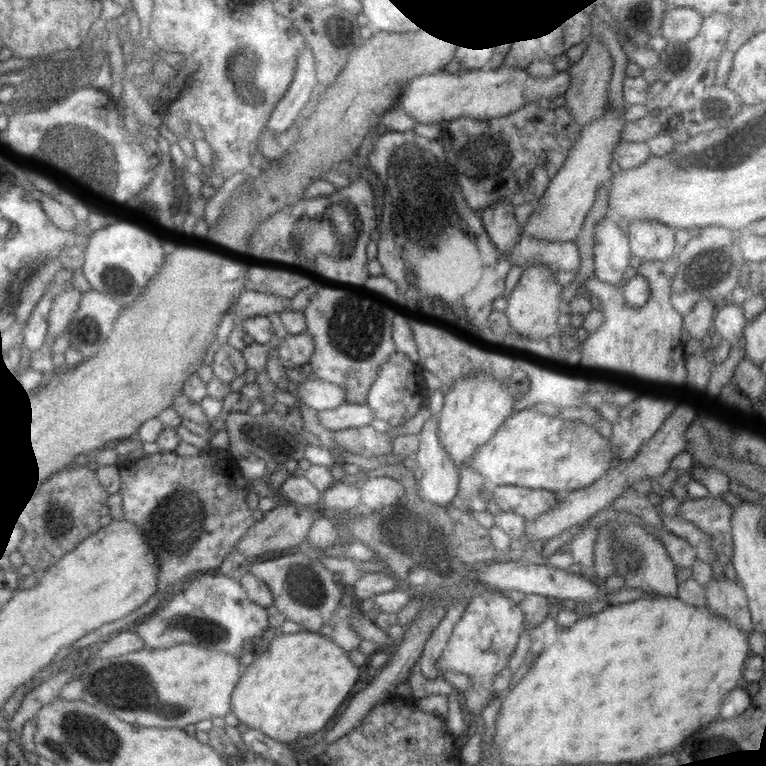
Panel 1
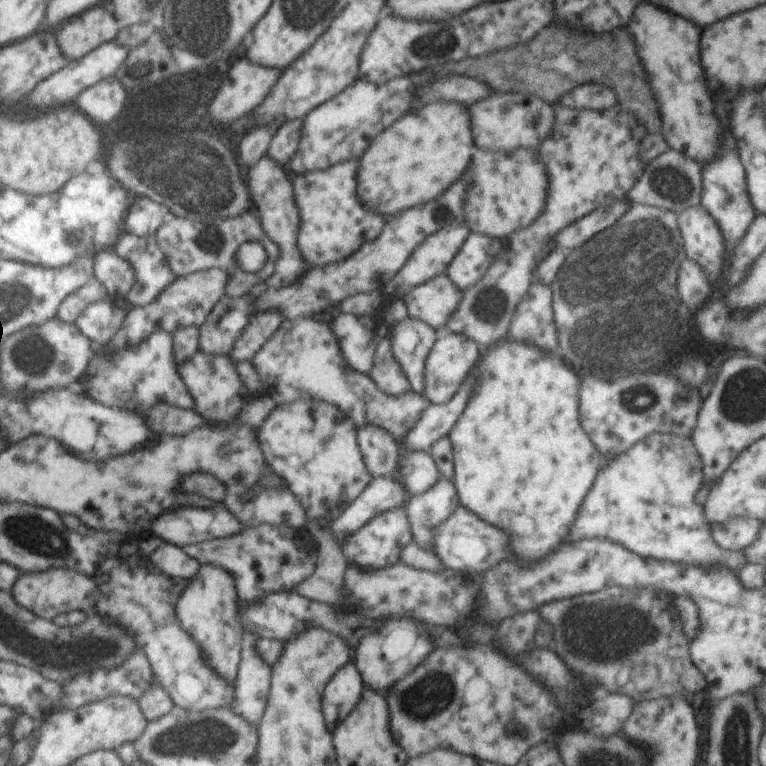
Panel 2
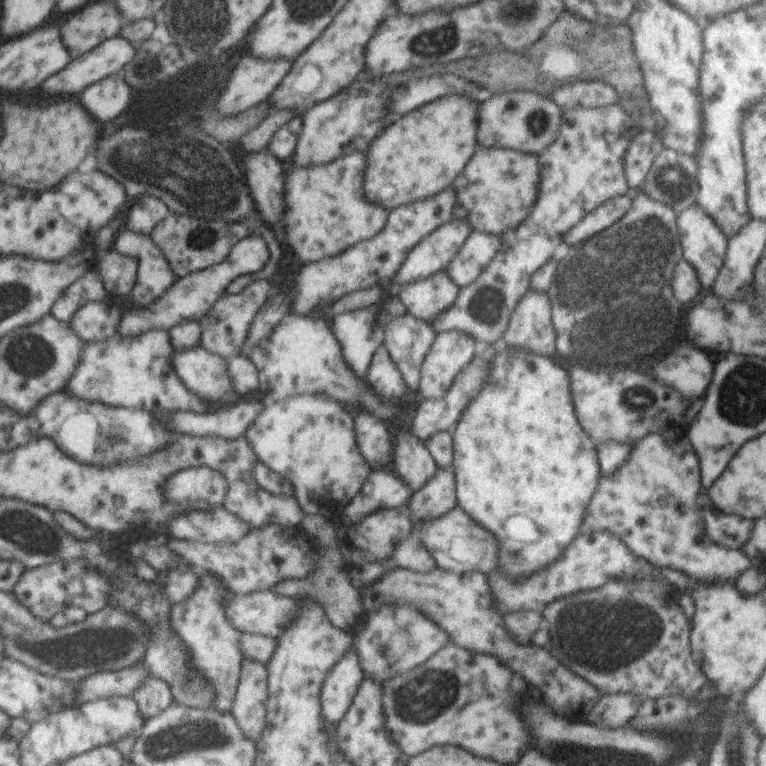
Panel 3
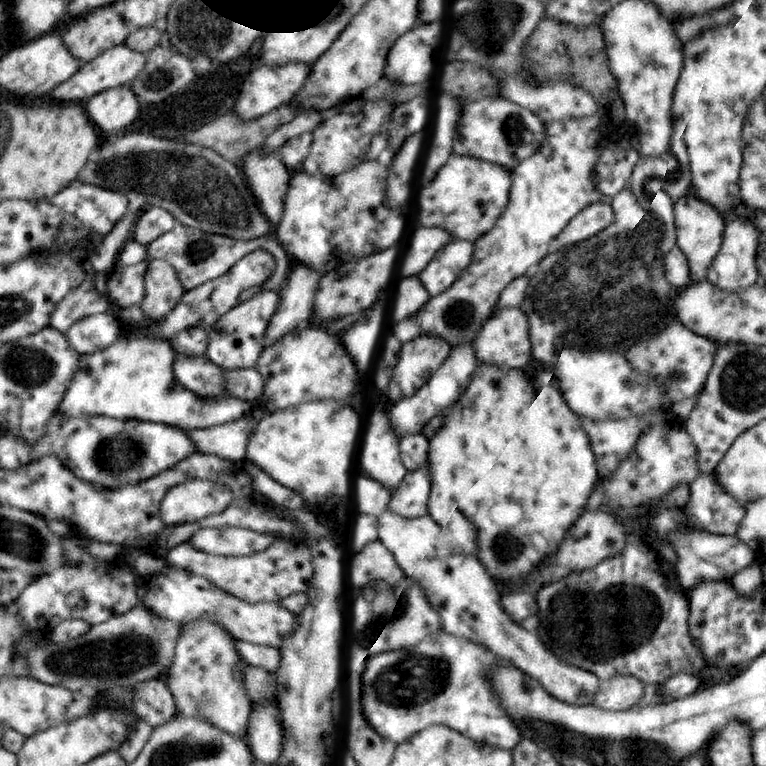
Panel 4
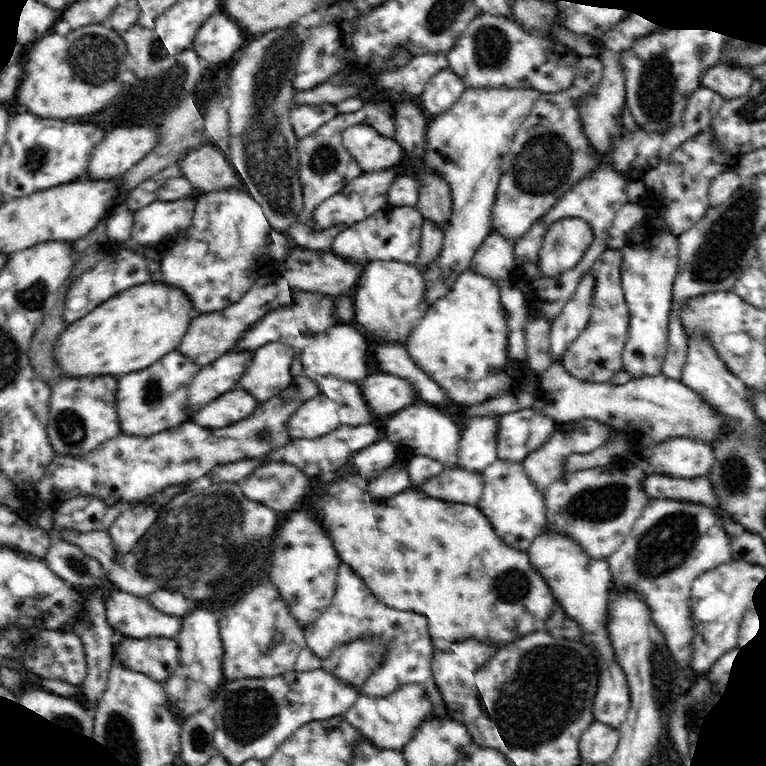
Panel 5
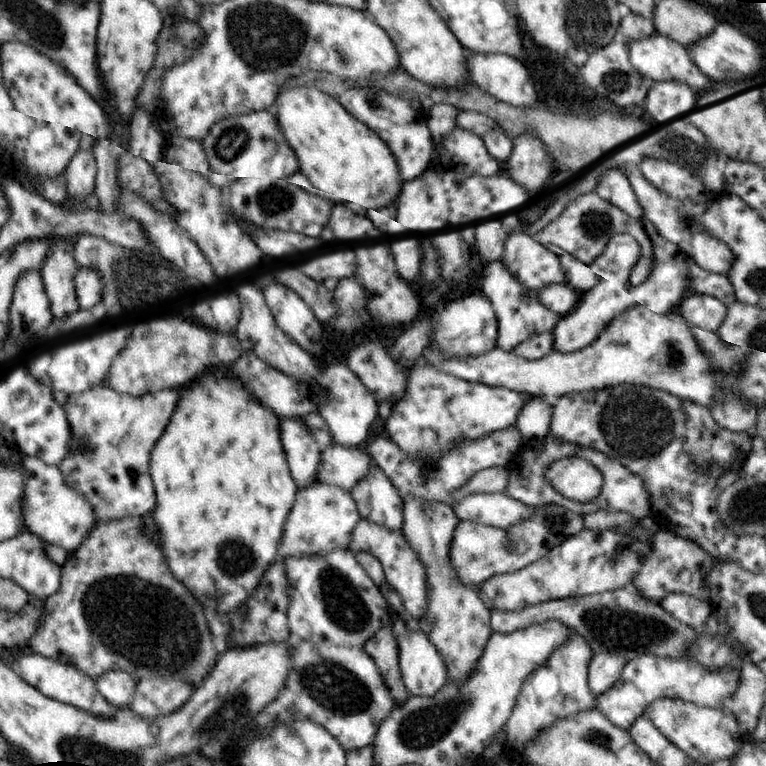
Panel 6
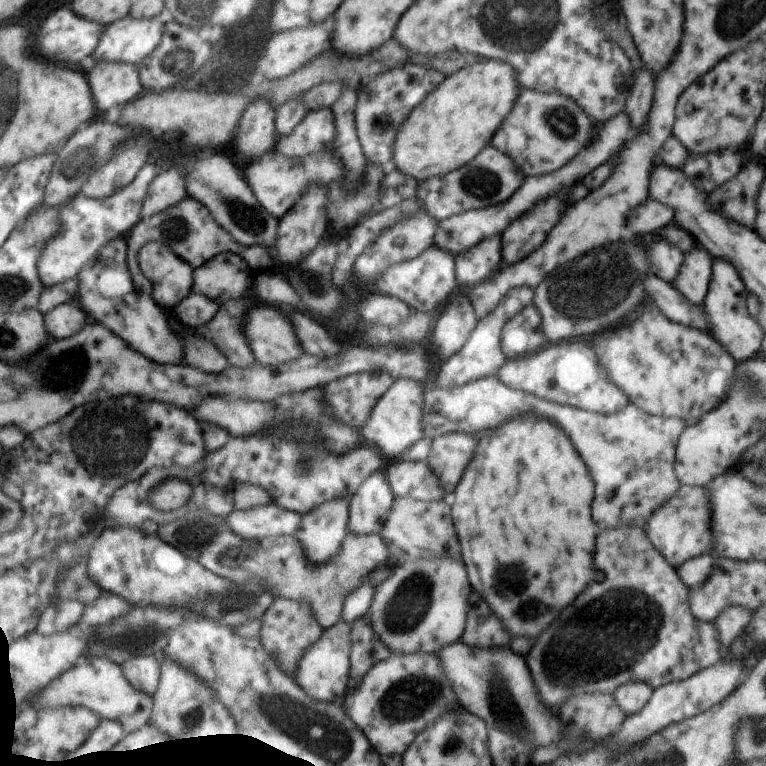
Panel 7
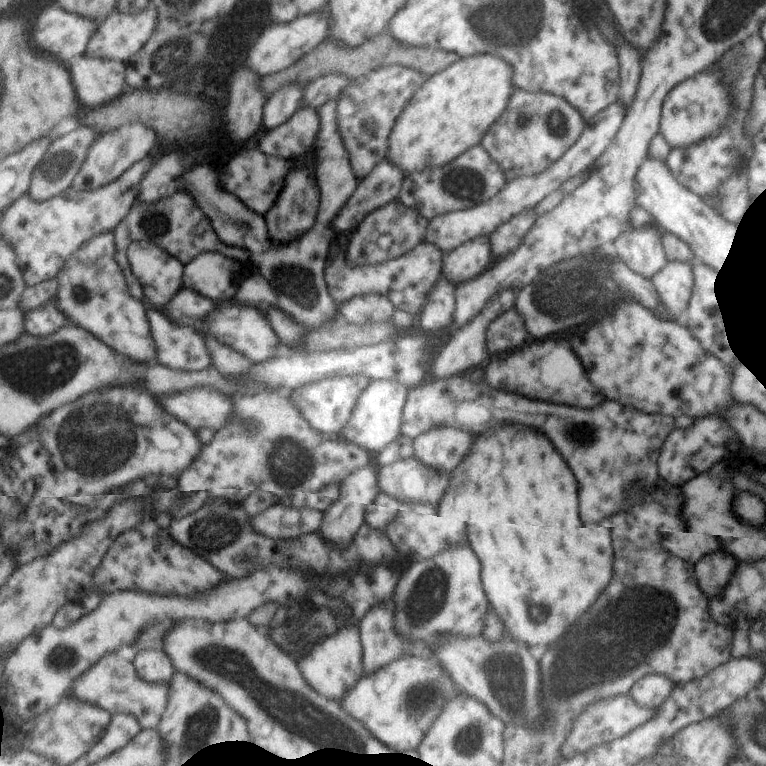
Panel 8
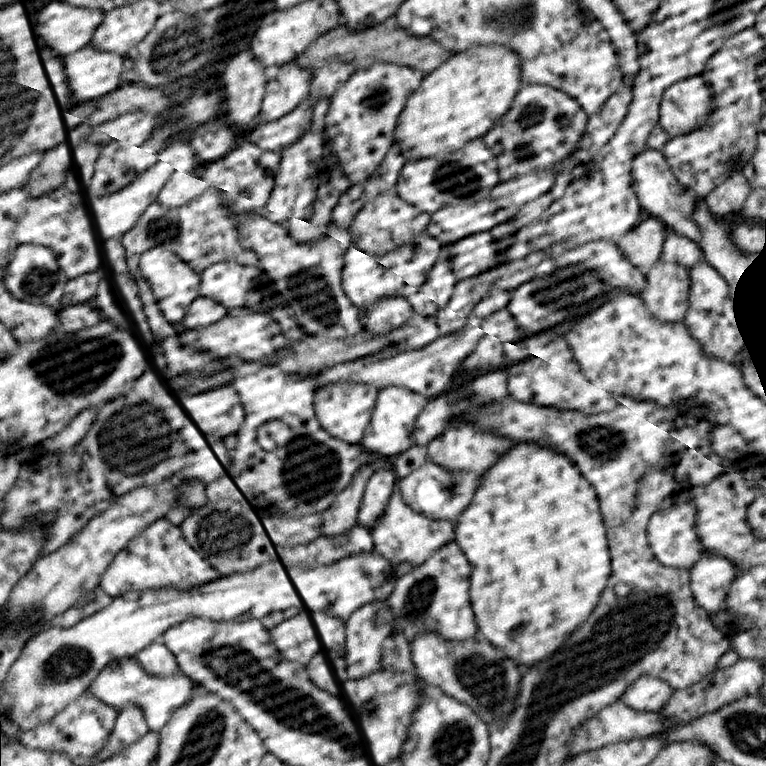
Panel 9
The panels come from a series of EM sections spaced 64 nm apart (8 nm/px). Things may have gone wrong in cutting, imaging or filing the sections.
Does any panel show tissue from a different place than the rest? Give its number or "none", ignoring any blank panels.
1

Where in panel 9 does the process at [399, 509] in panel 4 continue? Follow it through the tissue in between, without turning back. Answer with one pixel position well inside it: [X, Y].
[460, 450]

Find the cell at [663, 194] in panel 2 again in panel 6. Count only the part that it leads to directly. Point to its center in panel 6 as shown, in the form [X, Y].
[80, 173]

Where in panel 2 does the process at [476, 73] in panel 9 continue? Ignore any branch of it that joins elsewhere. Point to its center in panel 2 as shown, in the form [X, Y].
[415, 160]

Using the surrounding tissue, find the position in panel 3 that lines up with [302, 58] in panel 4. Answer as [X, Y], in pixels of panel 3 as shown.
[294, 44]

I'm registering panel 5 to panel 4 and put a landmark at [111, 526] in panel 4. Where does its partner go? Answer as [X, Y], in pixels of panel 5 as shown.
[612, 186]

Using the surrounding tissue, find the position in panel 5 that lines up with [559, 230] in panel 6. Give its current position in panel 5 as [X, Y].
[314, 188]

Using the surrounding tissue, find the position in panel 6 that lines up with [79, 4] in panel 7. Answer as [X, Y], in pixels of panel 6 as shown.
[703, 16]

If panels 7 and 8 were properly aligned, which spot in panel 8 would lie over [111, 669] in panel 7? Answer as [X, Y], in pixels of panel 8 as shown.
[125, 669]

